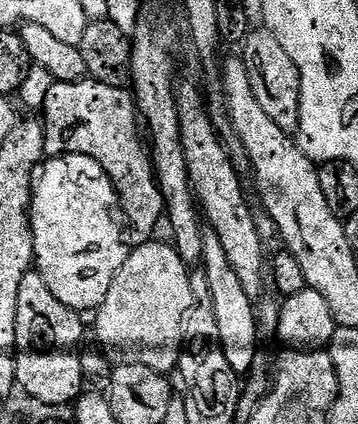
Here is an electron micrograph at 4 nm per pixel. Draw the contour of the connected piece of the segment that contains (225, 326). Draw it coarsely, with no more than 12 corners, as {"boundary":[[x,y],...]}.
{"boundary":[[205,231],[218,338],[237,377],[257,367],[258,312],[218,234]]}

